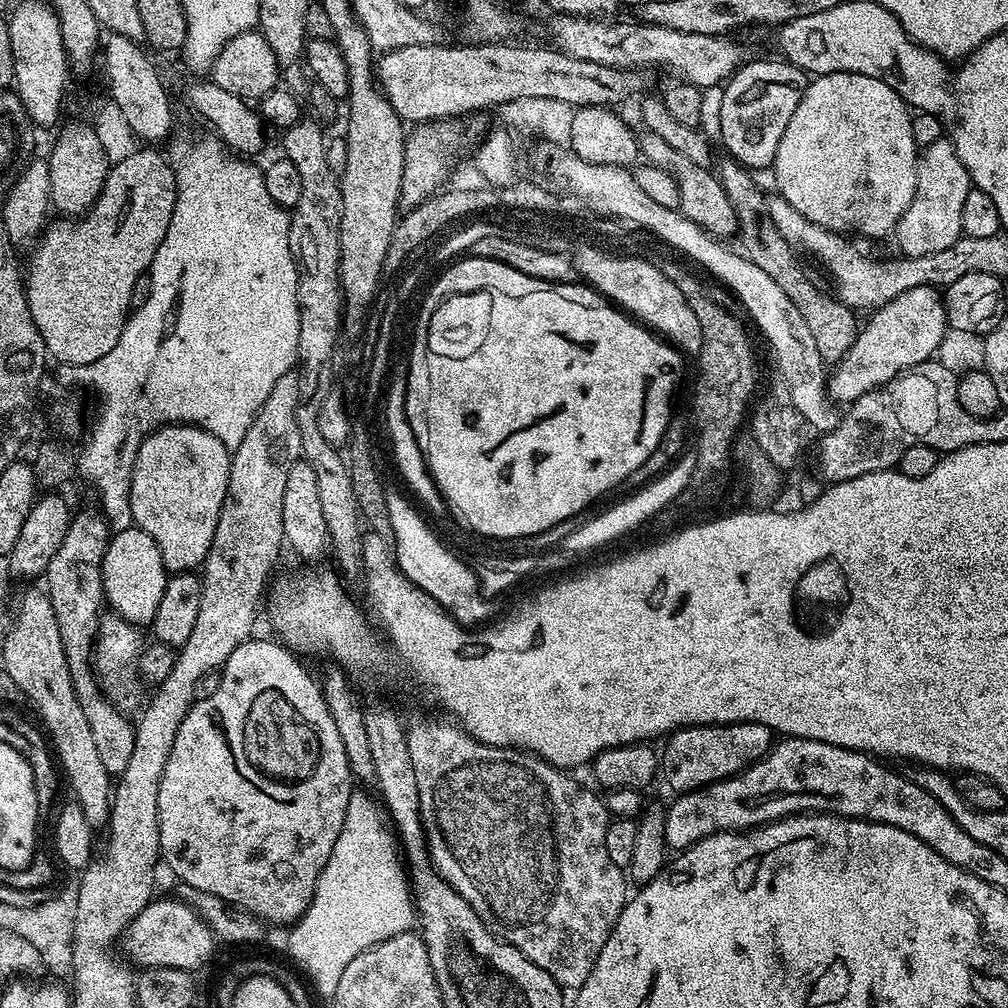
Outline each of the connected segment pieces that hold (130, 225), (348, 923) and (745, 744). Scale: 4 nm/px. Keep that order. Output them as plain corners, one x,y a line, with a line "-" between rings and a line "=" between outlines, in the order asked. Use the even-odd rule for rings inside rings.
152,146
140,147
144,148
109,167
98,198
83,216
60,218
57,224
49,223
35,241
28,264
26,260
23,281
30,318
34,318
38,334
42,334
45,353
51,359
53,356
57,365
86,366
114,350
133,307
134,282
151,269
154,254
158,246
162,246
162,238
166,238
176,201
176,173
167,155
155,152
=
360,790
353,791
350,806
346,806
346,822
342,822
342,834
338,834
338,842
334,842
334,850
330,850
330,862
326,862
318,878
312,904
300,919
291,925
289,931
292,933
288,936
288,952
297,964
295,967
316,983
314,992
317,997
327,997
335,990
342,970
346,970
346,966
350,966
350,962
354,962
358,954
370,950
378,942
386,942
386,938
413,931
418,920
409,883
398,861
393,833
377,801
373,797
372,800
363,796
=
742,722
741,724
696,724
692,728
680,728
667,737
664,752
662,748
662,780
673,788
673,793
692,792
707,784
737,776
744,768
757,764
767,752
772,751
774,733
772,729
755,724

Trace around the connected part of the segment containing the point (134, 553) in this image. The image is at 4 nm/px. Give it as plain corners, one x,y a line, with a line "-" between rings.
133,526
115,533
109,539
108,549
102,558
104,599
107,607
129,624
151,625
158,602
162,602
162,590
166,590
169,575
154,538
150,538
150,534
142,529

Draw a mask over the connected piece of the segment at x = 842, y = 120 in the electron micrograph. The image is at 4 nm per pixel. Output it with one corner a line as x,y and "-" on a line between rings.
835,72
829,76
817,76
809,83
808,88
802,94
802,102
798,102
798,110
790,117
790,123
786,125
786,134
782,134
782,142
778,142
776,151
776,163
774,173
776,172
776,184
779,195
794,206
808,221
818,222
818,226
829,228
832,232
849,234
848,232
857,232
860,236
888,236
891,237
896,230
896,223
906,214
906,206
914,198
916,189
916,161
918,159
918,149
914,142
912,133
913,113
909,105
904,103
903,98
895,92
886,82
878,78
870,78
866,74
850,74
849,72

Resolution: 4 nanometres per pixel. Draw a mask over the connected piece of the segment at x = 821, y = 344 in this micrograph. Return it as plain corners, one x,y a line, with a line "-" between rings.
724,158
720,168
718,167
718,175
722,182
722,190
726,190
726,198
730,198
730,206
734,206
734,214
740,223
738,241
740,240
739,247
743,255
747,256
750,262
754,262
758,270
770,274
772,281
782,286
782,294
786,294
786,298
790,298
790,302
798,306
798,314
806,318
806,326
810,334
814,334
814,343
818,346
818,354
821,358
825,362
838,362
856,340
857,313
847,308
831,291
823,292
808,277
803,262
799,260
801,257
797,249
793,248
790,242
786,242
778,226
774,226
774,221
770,218
768,196
760,189
759,182
752,177
755,175
749,169
737,160

